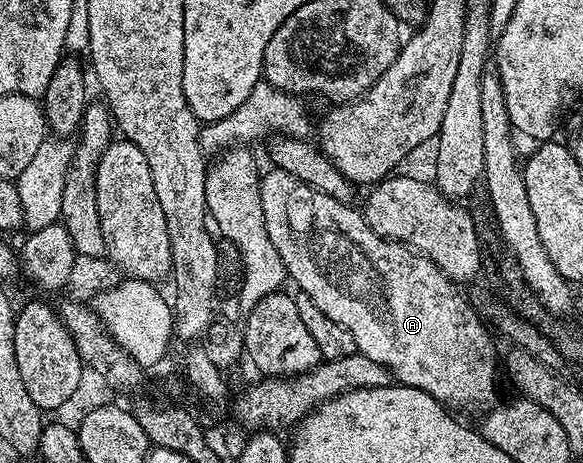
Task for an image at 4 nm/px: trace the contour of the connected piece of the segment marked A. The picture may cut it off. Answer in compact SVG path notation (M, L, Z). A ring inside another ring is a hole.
M269 168L269 171L266 169L260 175L260 183L263 217L266 221L267 234L271 238L271 243L274 244L276 251L279 252L280 259L283 260L288 277L291 282L298 286L296 289L302 294L311 296L311 300L315 300L316 306L326 316L331 316L331 320L335 320L335 324L343 324L343 328L347 328L347 332L351 332L351 336L357 345L357 353L375 360L375 364L383 364L383 368L387 368L390 375L400 385L419 388L423 392L427 392L436 402L440 402L442 406L450 411L461 412L457 410L466 410L469 414L478 413L477 415L480 415L482 412L488 412L498 405L497 370L499 374L499 354L497 358L497 350L493 347L493 338L489 335L491 333L490 327L486 325L481 315L474 310L468 297L462 291L461 294L457 291L460 290L458 283L448 278L431 259L406 246L404 242L395 242L391 238L378 236L367 224L365 215L360 209L352 210L354 207L350 203L331 200L331 196L303 184L303 180L291 176L291 172L283 172L276 168Z

